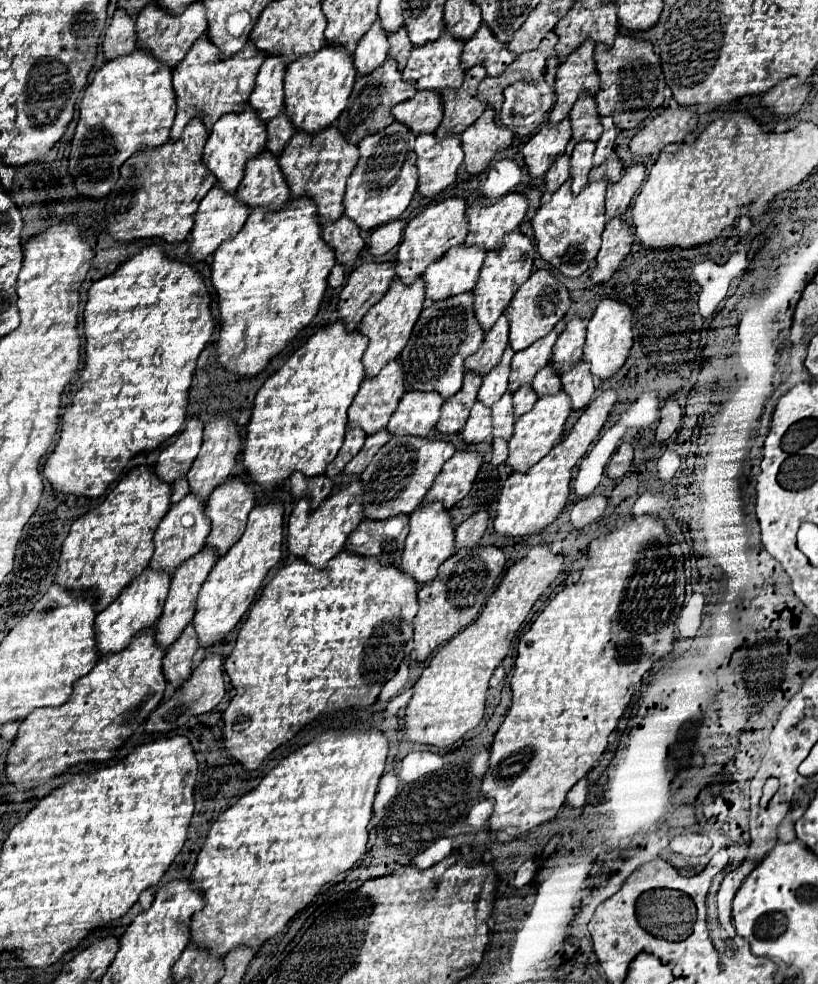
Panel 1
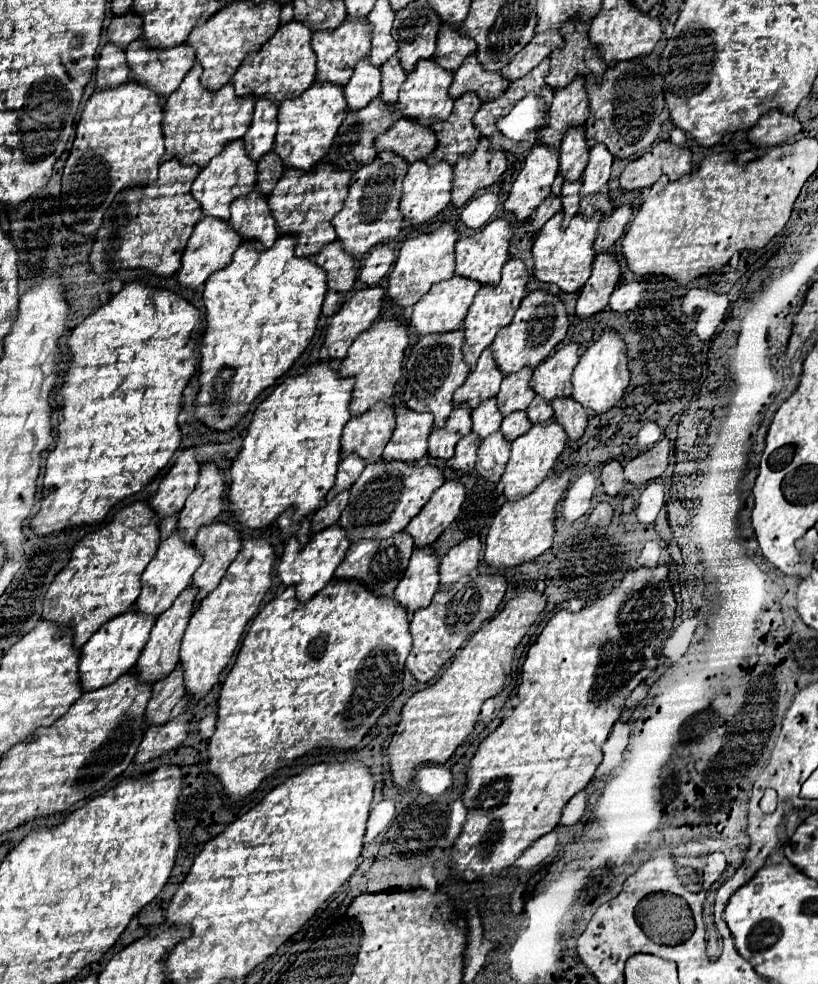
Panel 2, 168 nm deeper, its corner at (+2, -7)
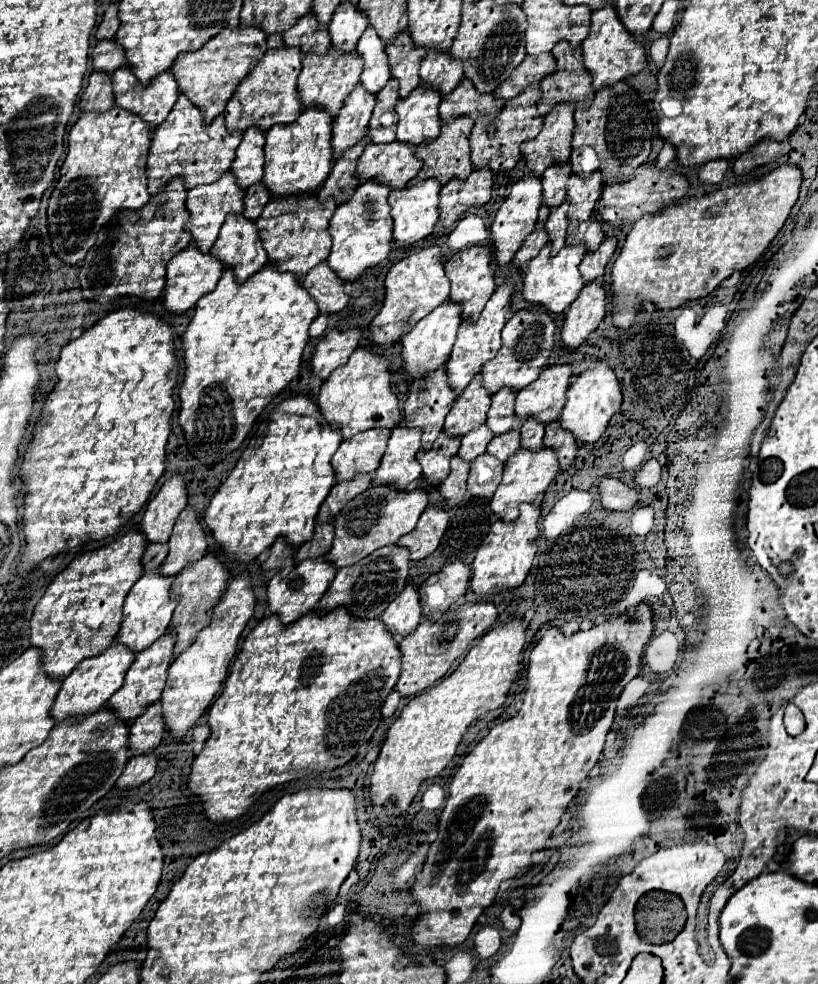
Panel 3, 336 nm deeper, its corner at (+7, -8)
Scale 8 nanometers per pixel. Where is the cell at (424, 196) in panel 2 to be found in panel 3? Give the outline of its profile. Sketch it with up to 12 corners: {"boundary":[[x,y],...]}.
{"boundary":[[440,183],[390,193],[392,241],[400,249],[432,235]]}

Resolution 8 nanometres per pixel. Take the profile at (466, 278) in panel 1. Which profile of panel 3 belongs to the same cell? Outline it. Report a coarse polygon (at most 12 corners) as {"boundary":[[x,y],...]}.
{"boundary":[[446,301],[402,339],[406,381],[448,361],[460,307]]}

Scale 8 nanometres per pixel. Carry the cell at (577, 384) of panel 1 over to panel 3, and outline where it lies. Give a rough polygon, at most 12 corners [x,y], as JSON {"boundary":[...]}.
{"boundary":[[548,423],[544,447],[556,451],[562,471],[574,463],[572,433]]}

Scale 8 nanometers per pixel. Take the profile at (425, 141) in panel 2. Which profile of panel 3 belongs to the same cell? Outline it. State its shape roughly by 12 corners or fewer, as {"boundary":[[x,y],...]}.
{"boundary":[[400,141],[368,143],[360,181],[402,189],[420,171],[414,149]]}

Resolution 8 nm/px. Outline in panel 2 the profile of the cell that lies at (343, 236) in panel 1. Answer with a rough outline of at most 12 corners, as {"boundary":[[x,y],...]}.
{"boundary":[[333,240],[315,262],[327,272],[327,286],[347,292],[357,278],[357,258]]}

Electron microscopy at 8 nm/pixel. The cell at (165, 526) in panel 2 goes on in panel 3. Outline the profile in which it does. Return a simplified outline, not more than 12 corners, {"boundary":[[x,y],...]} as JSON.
{"boundary":[[150,543],[142,557],[144,573],[156,571],[168,553],[166,543]]}

